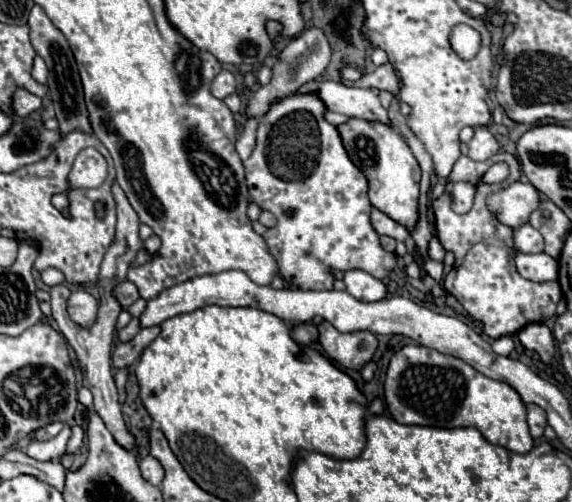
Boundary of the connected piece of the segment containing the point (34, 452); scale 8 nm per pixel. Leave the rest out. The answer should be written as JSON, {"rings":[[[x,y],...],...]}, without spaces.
{"rings":[[[65,425],[61,429],[61,433],[49,441],[31,441],[27,447],[27,455],[33,459],[39,459],[39,461],[59,459],[65,453],[69,437],[71,437],[71,427]]]}

